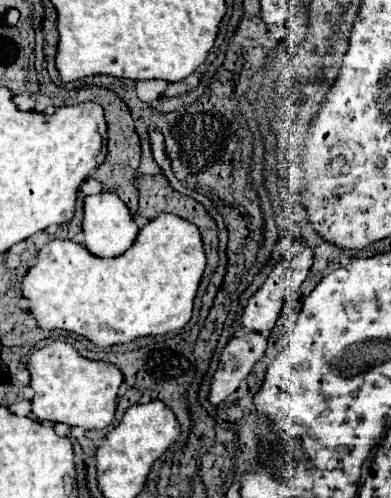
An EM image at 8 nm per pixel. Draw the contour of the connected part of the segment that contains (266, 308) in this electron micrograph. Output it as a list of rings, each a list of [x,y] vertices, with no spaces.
[[[272,268],[270,276],[262,284],[262,288],[248,300],[248,306],[244,308],[238,324],[250,332],[268,336],[286,302],[284,290],[286,288],[280,288],[278,284],[274,286],[274,268]]]

